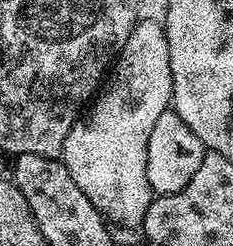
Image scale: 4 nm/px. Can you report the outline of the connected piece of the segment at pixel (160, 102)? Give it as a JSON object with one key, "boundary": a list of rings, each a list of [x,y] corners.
{"boundary":[[[139,21],[134,26],[132,35],[118,52],[100,92],[93,98],[84,119],[74,122],[72,131],[68,131],[68,139],[64,139],[61,162],[66,166],[68,175],[76,179],[76,187],[88,195],[102,216],[111,226],[123,225],[126,229],[137,230],[141,226],[144,215],[152,200],[146,164],[148,163],[148,135],[152,135],[152,127],[164,111],[171,108],[174,99],[172,91],[172,67],[168,59],[168,39],[166,27],[161,21]]]}

